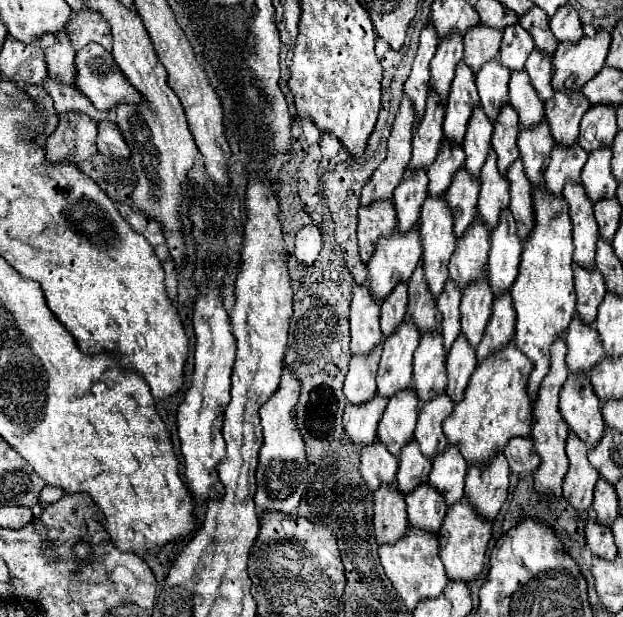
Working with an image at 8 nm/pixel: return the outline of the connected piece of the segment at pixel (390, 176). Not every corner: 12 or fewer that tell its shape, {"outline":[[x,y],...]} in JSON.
{"outline":[[402,98],[386,160],[362,188],[362,206],[392,200],[408,162],[414,110]]}

